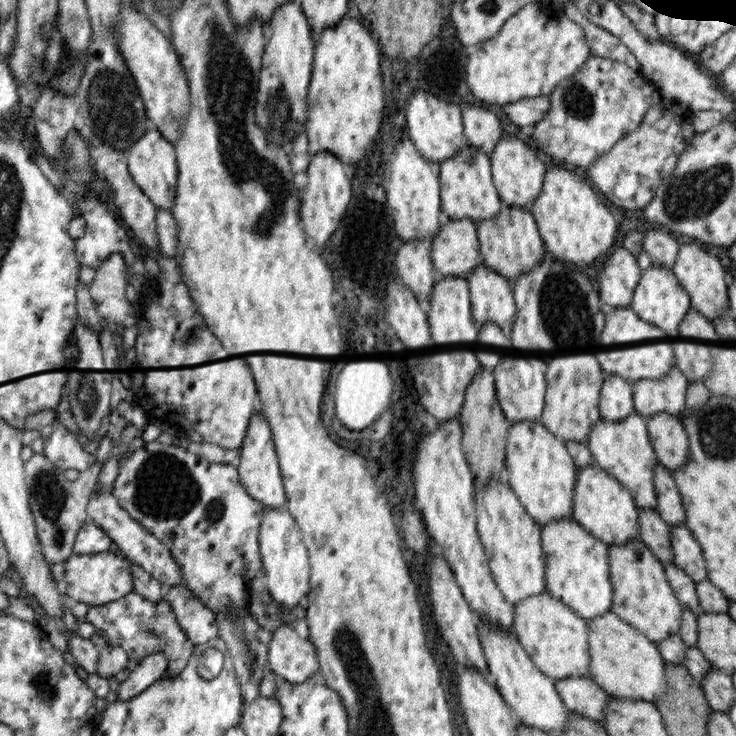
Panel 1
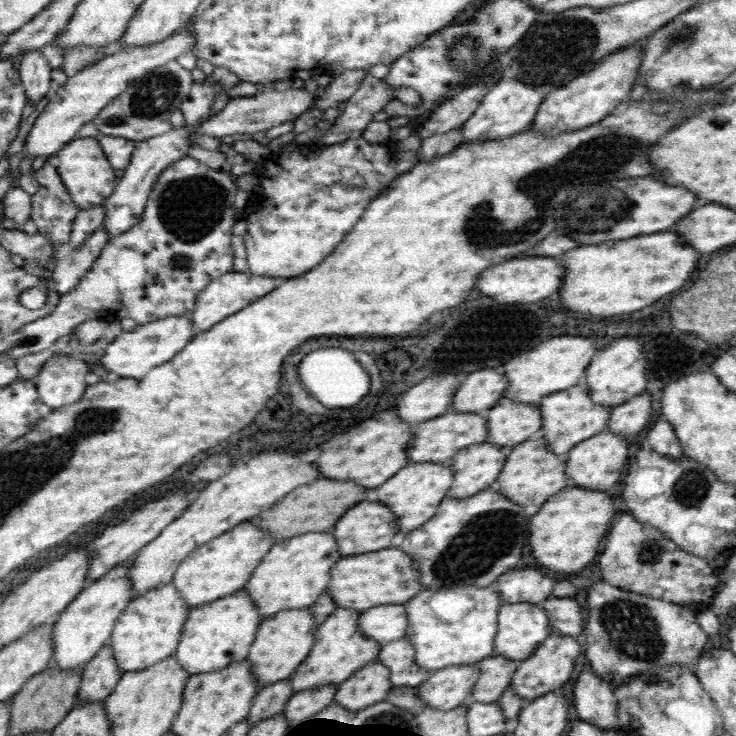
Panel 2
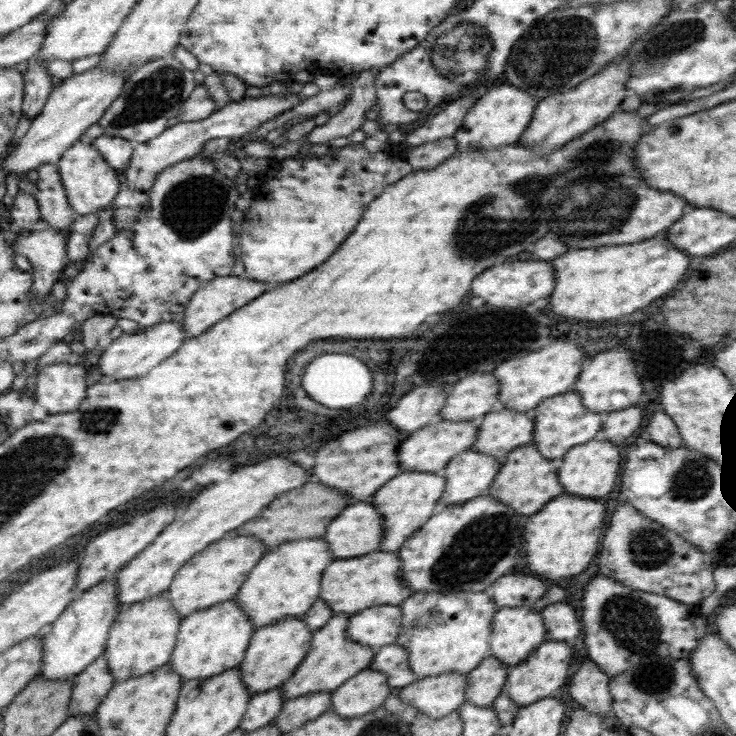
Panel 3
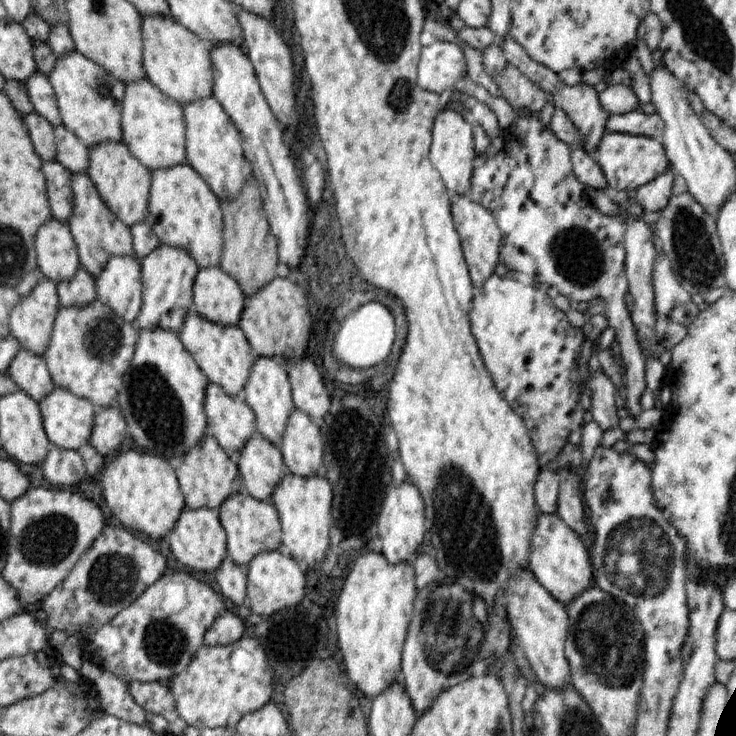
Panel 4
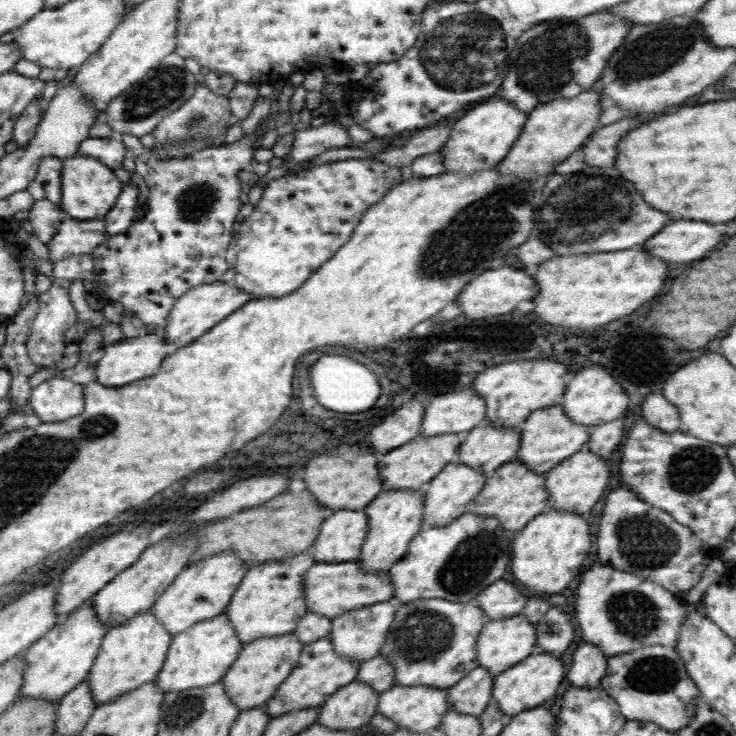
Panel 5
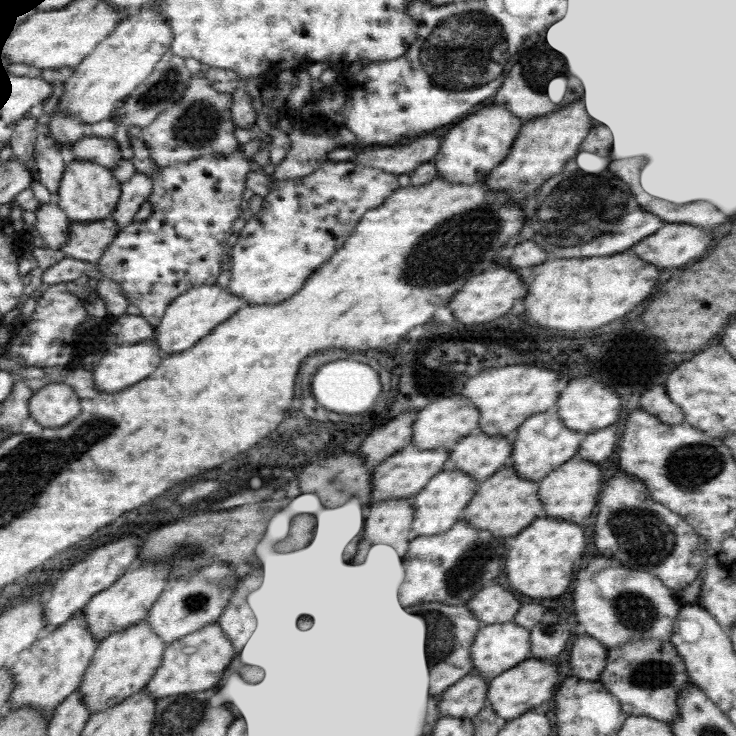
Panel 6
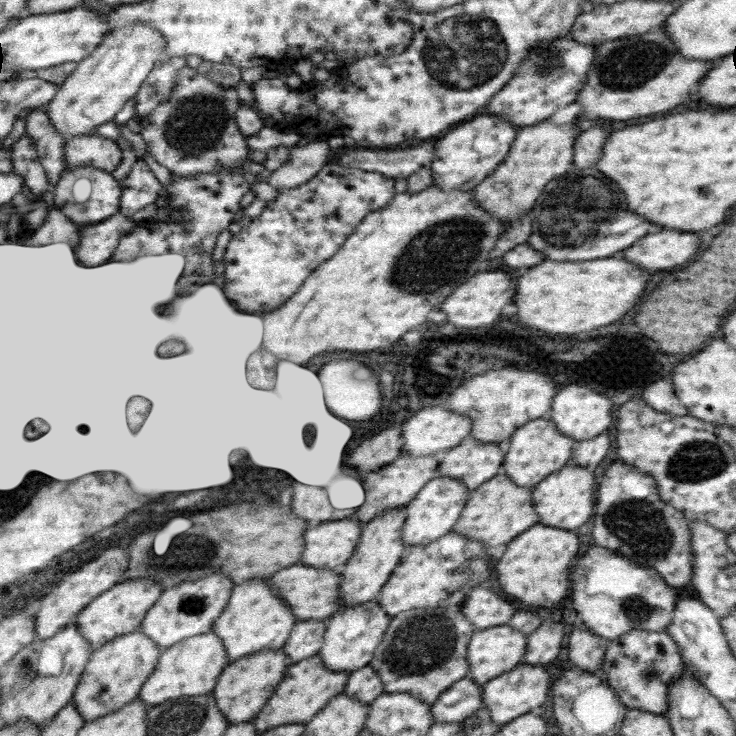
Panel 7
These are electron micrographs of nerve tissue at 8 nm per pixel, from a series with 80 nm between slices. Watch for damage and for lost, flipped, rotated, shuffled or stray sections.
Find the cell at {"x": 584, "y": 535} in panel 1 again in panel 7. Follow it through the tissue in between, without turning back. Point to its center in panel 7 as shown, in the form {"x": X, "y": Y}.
{"x": 191, "y": 668}

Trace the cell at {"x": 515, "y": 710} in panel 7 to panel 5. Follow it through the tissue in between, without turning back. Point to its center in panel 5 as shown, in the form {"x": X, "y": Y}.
{"x": 534, "y": 681}

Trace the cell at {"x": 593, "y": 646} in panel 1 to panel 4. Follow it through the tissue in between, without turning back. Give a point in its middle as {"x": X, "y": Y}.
{"x": 106, "y": 28}

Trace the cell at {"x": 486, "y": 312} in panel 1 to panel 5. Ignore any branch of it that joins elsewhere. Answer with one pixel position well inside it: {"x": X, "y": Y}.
{"x": 447, "y": 495}

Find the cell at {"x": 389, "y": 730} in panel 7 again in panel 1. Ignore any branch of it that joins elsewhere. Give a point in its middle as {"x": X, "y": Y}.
{"x": 690, "y": 351}

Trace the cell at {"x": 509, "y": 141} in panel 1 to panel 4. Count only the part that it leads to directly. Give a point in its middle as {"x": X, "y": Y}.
{"x": 198, "y": 539}

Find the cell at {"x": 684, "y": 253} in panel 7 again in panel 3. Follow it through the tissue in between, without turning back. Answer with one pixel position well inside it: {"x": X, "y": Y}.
{"x": 701, "y": 230}

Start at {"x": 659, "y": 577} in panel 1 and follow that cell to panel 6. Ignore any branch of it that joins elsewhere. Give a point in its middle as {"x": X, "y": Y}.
{"x": 187, "y": 728}

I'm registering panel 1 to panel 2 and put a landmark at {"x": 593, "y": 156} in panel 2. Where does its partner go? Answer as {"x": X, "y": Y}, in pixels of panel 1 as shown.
{"x": 226, "y": 102}

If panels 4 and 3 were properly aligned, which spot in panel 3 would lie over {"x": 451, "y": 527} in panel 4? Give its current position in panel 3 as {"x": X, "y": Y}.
{"x": 493, "y": 239}

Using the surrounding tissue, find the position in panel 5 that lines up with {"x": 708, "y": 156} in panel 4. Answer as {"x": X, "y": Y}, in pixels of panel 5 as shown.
{"x": 60, "y": 112}

